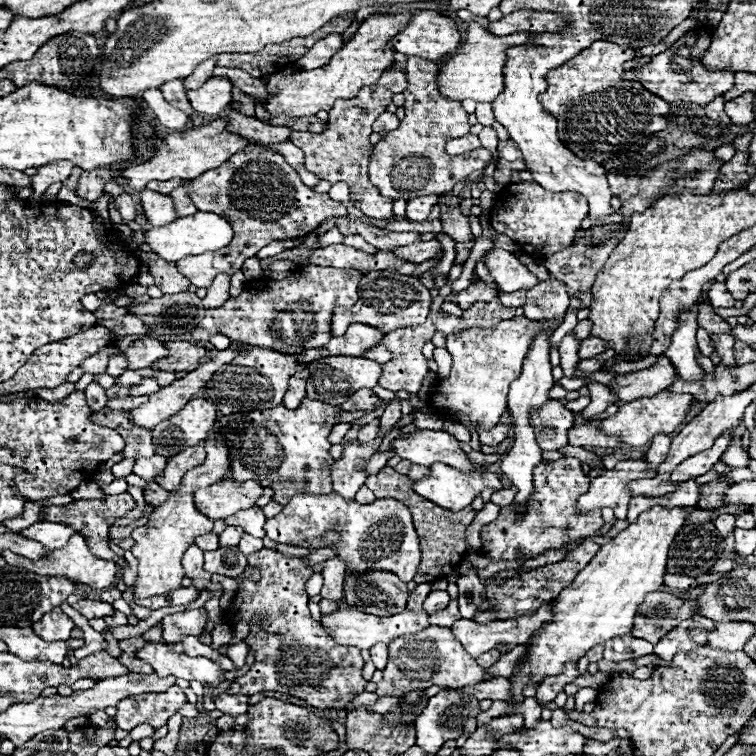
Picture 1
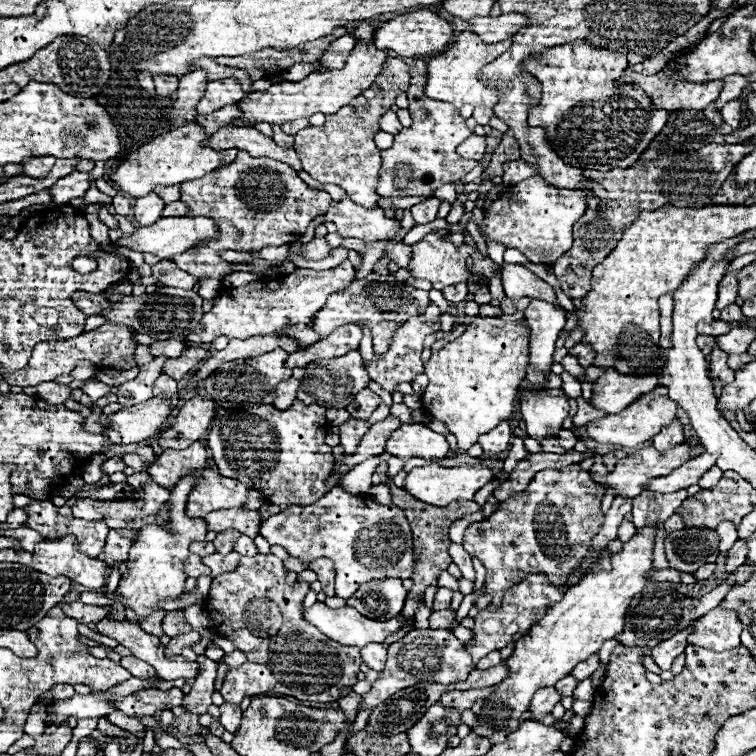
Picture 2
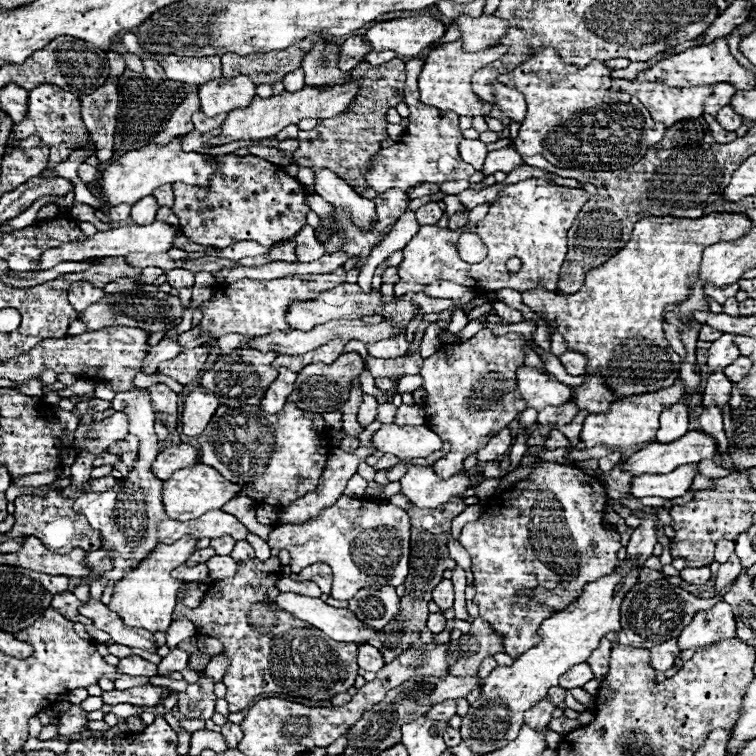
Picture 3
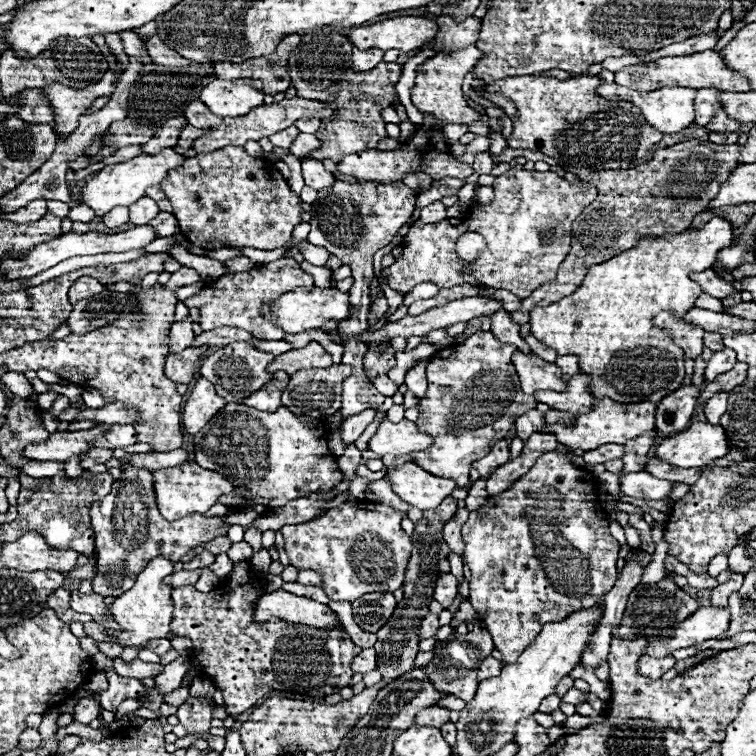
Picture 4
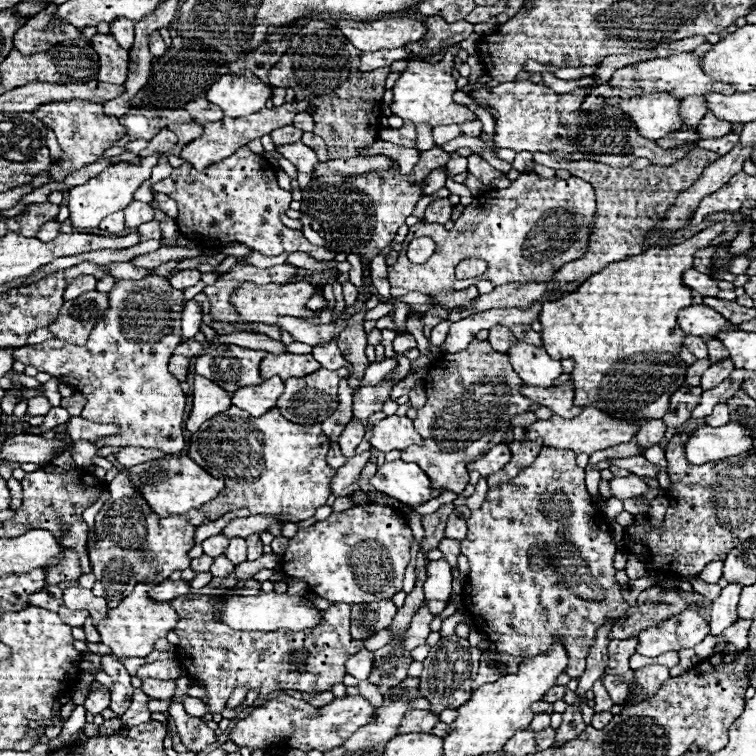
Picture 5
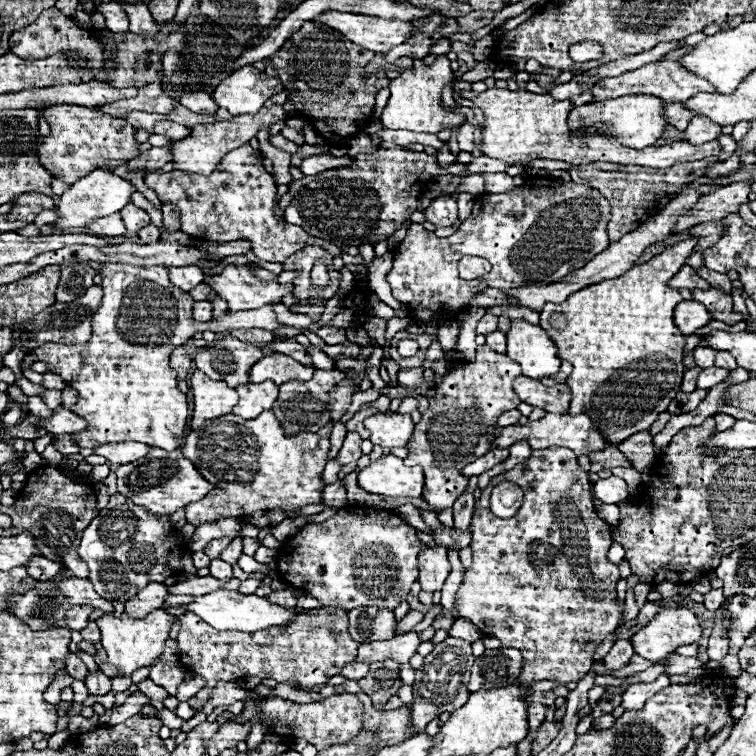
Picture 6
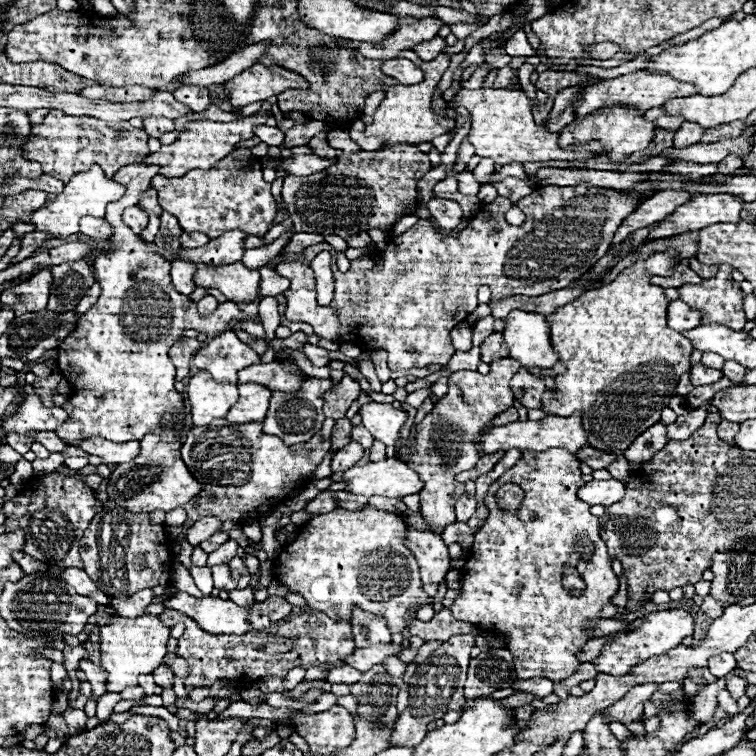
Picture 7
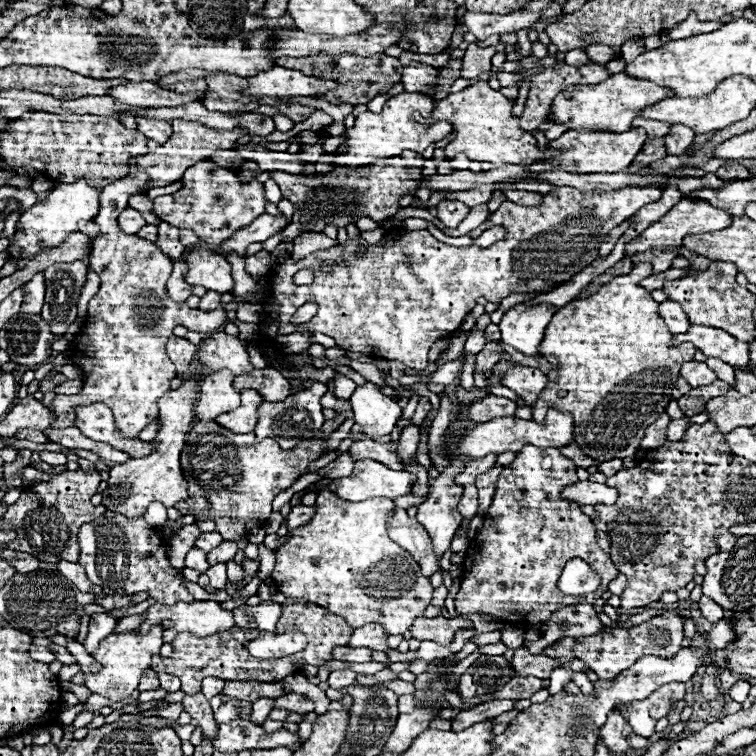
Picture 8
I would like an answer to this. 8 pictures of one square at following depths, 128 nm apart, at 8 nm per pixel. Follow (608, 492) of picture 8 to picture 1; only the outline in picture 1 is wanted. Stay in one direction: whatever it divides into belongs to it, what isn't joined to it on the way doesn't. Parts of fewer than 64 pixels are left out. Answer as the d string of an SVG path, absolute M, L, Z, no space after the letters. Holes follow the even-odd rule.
M726 430L716 442L712 448L704 450L704 452L698 452L696 456L684 460L684 464L680 464L672 476L670 476L670 482L686 482L686 480L692 480L696 476L702 476L706 474L708 470L712 470L712 466L720 460L722 452L728 448L730 440L732 440L732 432L734 430Z

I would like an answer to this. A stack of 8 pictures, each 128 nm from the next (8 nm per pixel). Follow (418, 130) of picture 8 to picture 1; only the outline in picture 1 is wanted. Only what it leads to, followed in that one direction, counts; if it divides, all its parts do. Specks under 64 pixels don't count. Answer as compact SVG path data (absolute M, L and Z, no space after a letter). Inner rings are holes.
M470 22L466 30L464 44L438 68L438 88L440 94L444 94L448 100L476 100L476 102L494 102L498 94L504 90L502 80L502 68L506 50L512 46L520 46L528 40L526 32L516 32L512 36L492 36L488 34L478 22Z

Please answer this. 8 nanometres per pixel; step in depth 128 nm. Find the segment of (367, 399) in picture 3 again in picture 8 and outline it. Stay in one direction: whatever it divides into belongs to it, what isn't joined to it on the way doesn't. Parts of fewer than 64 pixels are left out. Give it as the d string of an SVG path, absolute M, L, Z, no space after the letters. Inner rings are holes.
M342 454L338 456L334 462L330 462L328 466L320 468L318 474L322 478L330 478L330 480L336 480L336 478L344 478L352 472L352 464L354 464L354 458L350 454Z

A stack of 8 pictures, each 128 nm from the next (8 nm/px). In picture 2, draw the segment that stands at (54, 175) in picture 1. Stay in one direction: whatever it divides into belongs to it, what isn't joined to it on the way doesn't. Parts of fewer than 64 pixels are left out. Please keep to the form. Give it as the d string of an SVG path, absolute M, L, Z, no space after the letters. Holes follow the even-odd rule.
M52 156L28 158L22 162L22 174L30 176L30 178L44 178L52 170L54 162L56 162L56 158L52 158Z

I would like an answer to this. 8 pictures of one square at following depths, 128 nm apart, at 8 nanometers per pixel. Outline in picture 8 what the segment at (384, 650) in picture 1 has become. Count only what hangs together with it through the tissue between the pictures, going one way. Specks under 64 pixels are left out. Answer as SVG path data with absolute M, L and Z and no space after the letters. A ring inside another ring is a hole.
M336 670L336 672L332 672L330 678L328 678L328 684L330 684L332 688L336 688L336 690L348 688L348 686L352 686L354 682L356 682L356 672L352 672L352 670Z

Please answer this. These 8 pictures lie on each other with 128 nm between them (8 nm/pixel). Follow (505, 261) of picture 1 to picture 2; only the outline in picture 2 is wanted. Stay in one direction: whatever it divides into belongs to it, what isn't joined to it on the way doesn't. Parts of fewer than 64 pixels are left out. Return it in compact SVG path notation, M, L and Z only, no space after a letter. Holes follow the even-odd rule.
M504 264L502 266L502 284L504 292L512 300L520 300L524 296L546 300L550 304L558 306L556 292L552 286L548 286L544 280L540 280L536 274L532 274L528 268L520 264Z

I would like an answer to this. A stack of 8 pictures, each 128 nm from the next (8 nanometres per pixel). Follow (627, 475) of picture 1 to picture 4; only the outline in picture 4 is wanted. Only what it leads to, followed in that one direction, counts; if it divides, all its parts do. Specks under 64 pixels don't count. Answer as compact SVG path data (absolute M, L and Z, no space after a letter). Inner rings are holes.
M694 422L686 432L680 432L680 436L676 434L660 442L654 456L678 468L698 468L724 458L728 452L726 432L720 424Z

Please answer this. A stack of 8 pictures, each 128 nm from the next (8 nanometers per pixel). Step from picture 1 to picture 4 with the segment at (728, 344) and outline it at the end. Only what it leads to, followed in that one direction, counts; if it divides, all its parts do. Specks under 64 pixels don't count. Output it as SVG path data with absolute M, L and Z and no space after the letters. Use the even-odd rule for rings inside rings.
M718 392L716 396L712 396L706 404L704 404L704 414L708 424L718 424L722 414L726 412L726 404L728 404L728 394L726 392Z

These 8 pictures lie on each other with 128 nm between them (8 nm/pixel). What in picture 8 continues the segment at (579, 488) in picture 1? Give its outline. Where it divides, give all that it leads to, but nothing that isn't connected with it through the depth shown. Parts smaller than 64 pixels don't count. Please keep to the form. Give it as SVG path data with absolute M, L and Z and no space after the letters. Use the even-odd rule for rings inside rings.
M524 446L516 454L514 462L502 470L492 506L484 518L484 528L470 542L466 556L464 556L462 584L460 584L460 592L456 596L456 610L460 614L480 612L480 614L490 614L504 622L518 622L518 624L534 626L540 622L548 622L550 614L560 610L562 606L578 604L582 600L592 602L592 600L600 598L602 592L606 590L608 582L618 576L610 556L596 544L596 532L594 532L592 520L582 512L582 508L578 504L560 500L562 488L568 484L574 484L578 478L576 478L576 466L572 464L572 460L568 460L566 456L562 456L556 450L558 448ZM572 558L586 560L602 576L600 590L596 590L594 594L582 596L582 598L566 596L558 590L556 582L560 578L560 572L562 572L566 560L572 560ZM520 646L514 652L514 660L512 660L512 668L520 674L520 676L536 676L536 678L550 678L550 672L558 666L558 660L552 660L544 654L530 654L524 646Z

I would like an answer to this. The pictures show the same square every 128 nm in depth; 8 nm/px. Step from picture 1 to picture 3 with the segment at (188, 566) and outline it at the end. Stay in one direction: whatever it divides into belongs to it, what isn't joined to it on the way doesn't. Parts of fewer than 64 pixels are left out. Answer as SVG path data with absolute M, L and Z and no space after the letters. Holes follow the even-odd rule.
M182 564L180 568L172 570L172 576L182 580L182 582L198 582L198 580L208 576L208 568L206 568L206 564L198 564L198 566L192 566L192 568Z

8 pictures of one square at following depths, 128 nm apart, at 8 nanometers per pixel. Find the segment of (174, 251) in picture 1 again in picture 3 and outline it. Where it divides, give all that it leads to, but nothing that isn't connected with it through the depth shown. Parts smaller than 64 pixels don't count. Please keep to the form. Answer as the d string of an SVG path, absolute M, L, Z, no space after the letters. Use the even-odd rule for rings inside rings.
M152 222L146 226L122 226L122 228L114 228L108 232L96 232L94 236L88 236L82 242L68 242L68 244L60 244L58 248L48 248L44 250L42 258L40 258L40 266L38 270L48 270L60 262L66 260L88 260L88 258L106 258L106 256L126 256L130 252L168 252L172 248L172 242L176 238L178 230L174 230L172 226L164 224L164 222Z

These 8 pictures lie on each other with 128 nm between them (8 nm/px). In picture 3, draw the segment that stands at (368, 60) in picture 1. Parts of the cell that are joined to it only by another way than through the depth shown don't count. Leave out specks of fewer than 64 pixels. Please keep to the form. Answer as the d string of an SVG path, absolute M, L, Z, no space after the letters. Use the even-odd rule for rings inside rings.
M352 82L352 84L344 84L344 86L332 86L332 88L308 88L308 86L304 86L298 92L282 92L280 96L272 96L272 98L258 98L256 96L248 108L238 108L236 112L228 112L224 124L220 126L222 134L208 140L206 146L212 148L212 146L236 142L236 140L272 138L282 128L286 128L290 124L298 124L304 118L326 120L326 118L338 116L354 100L356 92L358 92L358 86L356 86L356 82Z

